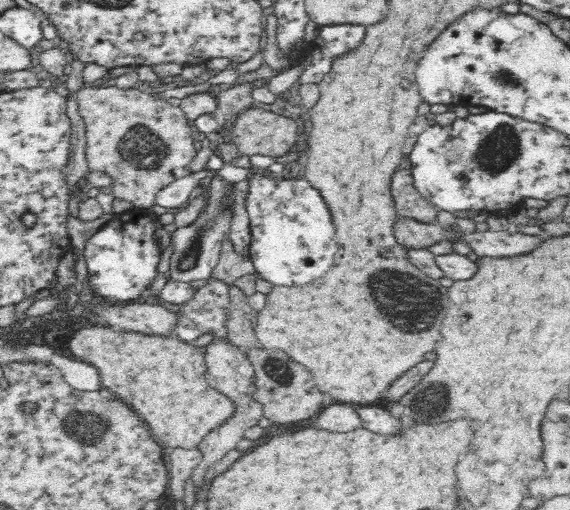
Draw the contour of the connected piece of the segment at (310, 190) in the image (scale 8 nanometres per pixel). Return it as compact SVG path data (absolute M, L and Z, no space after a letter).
M254 171L246 178L249 191L247 191L247 199L244 199L244 208L249 215L252 236L248 256L258 277L277 287L303 287L327 275L327 271L335 265L339 243L337 243L337 229L333 223L331 209L317 188L303 176L292 180L269 173L257 174Z

